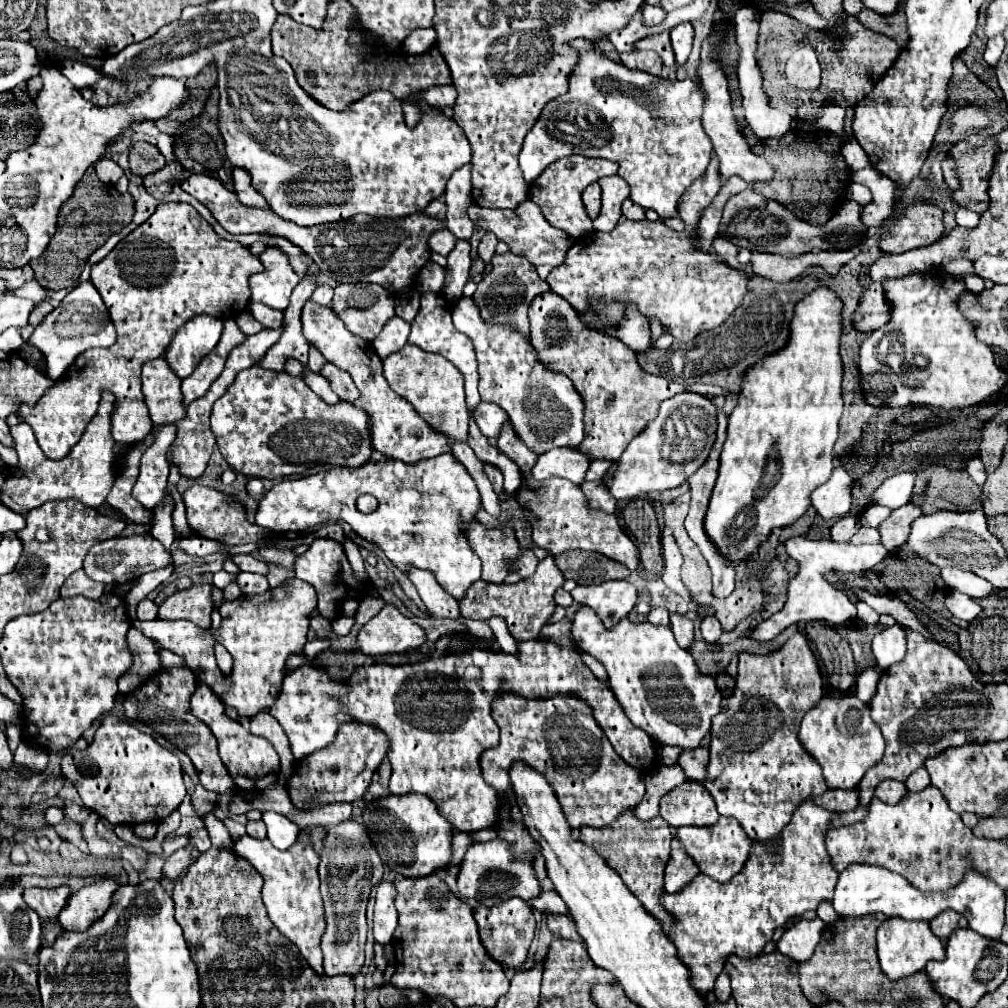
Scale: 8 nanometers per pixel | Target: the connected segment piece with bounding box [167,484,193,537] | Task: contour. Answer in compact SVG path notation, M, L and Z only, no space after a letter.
M167 484L167 488L175 500L175 508L171 514L173 527L180 533L181 537L190 537L193 535L193 532L187 523L182 496L176 486Z

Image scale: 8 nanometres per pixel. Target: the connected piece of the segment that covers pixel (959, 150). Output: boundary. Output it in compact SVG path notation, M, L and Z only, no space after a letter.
M983 133L969 135L951 145L947 157L955 161L957 179L961 183L961 187L953 191L953 197L959 205L975 213L983 213L987 209L987 185L995 153L995 141Z

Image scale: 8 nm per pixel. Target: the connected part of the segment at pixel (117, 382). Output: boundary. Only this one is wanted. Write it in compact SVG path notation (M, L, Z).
M159 203L155 213L143 225L139 225L125 239L121 239L103 261L91 265L91 283L95 285L109 309L111 323L117 331L117 341L111 347L89 349L87 353L79 355L75 363L67 369L67 373L59 381L55 381L55 385L49 387L35 405L21 403L19 407L19 417L29 423L43 453L49 459L61 459L71 451L71 447L85 433L89 421L97 415L103 391L111 391L115 395L115 405L111 411L113 439L123 445L135 445L143 441L143 437L147 437L147 433L153 429L153 421L141 393L141 367L147 361L163 355L167 345L171 343L171 337L187 321L191 321L191 317L239 317L249 301L249 275L259 271L263 271L261 259L253 255L249 247L237 241L221 239L215 229L197 213L195 207L187 203Z

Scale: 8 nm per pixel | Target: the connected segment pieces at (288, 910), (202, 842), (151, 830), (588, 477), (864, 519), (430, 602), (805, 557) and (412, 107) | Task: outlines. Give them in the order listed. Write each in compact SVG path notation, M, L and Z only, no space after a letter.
M247 833L235 839L233 847L235 853L247 859L265 879L261 895L273 925L299 947L301 955L317 973L323 973L323 955L319 949L319 941L325 929L325 917L323 917L323 903L319 895L319 873L317 873L319 855L315 853L315 849L309 845L295 843L289 849L281 851L273 847L269 839L255 839Z
M205 829L197 831L197 833L191 837L191 841L193 841L193 845L195 845L199 851L207 851L207 849L211 847L211 841L209 841L209 835L207 835Z
M139 823L133 827L133 833L141 839L153 839L157 833L157 823Z
M593 461L591 465L589 465L589 469L587 469L587 473L585 473L585 481L595 481L595 479L603 479L603 473L605 473L605 469L609 467L611 463L609 461Z
M869 507L859 519L861 519L861 525L863 527L877 527L885 517L889 515L889 509L887 507Z
M409 569L409 579L415 583L419 597L423 599L425 607L433 617L451 617L459 619L459 601L453 599L447 591L441 589L437 577L427 573L427 569Z
M791 537L791 539L787 539L785 549L787 549L789 557L799 561L799 573L789 583L789 595L787 595L787 601L785 601L783 609L751 629L749 637L757 639L757 641L773 639L785 627L789 627L789 625L793 625L797 621L815 621L815 617L819 617L819 621L827 621L831 625L843 625L845 621L853 619L857 615L855 605L849 601L847 595L841 595L841 591L835 591L825 581L823 575L827 571L869 571L882 562L889 553L883 545L859 545L859 547L853 547L849 543L835 543L831 539L827 539L827 541L825 539L823 541L811 541L807 537Z
M403 101L403 113L405 113L407 125L415 125L415 123L421 121L421 117L423 117L423 109L419 109L419 105L407 103L407 101Z

